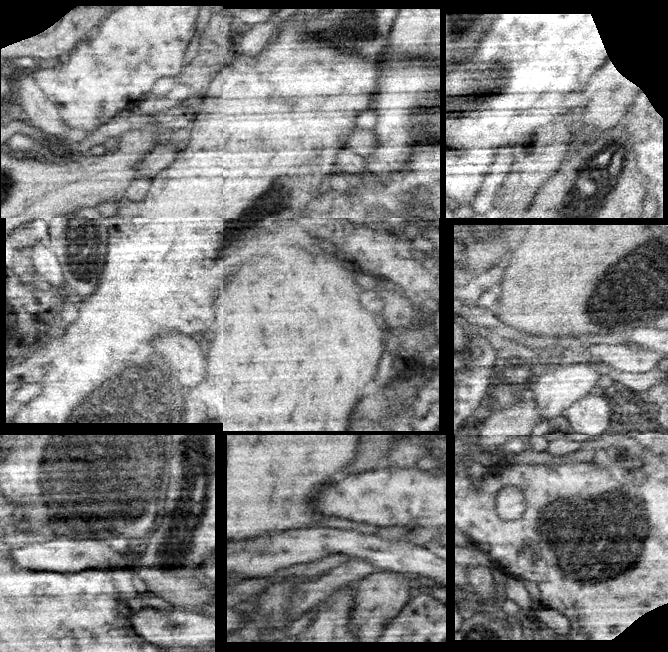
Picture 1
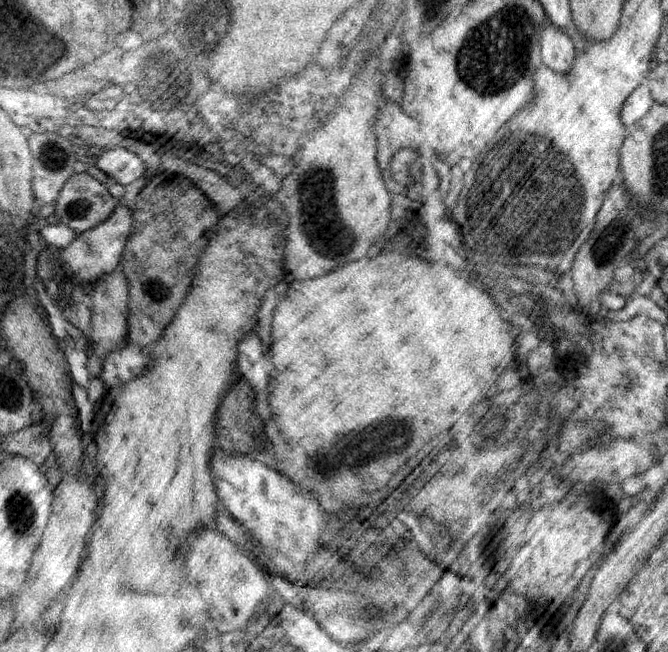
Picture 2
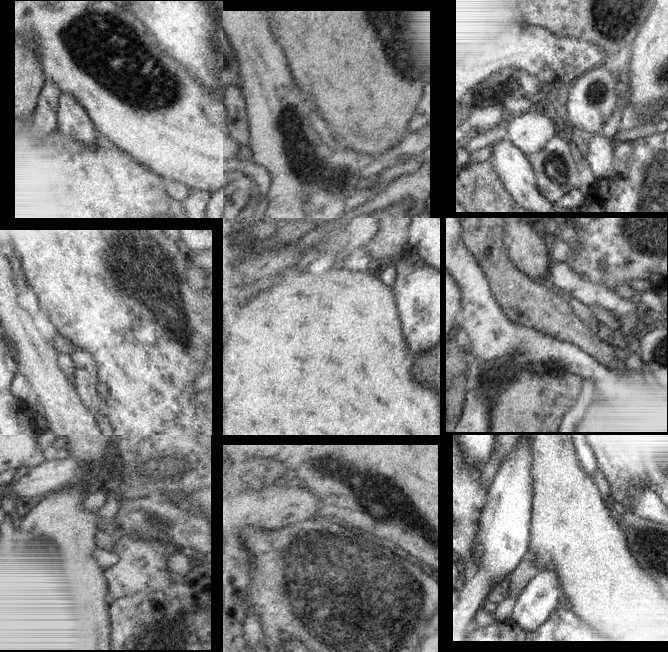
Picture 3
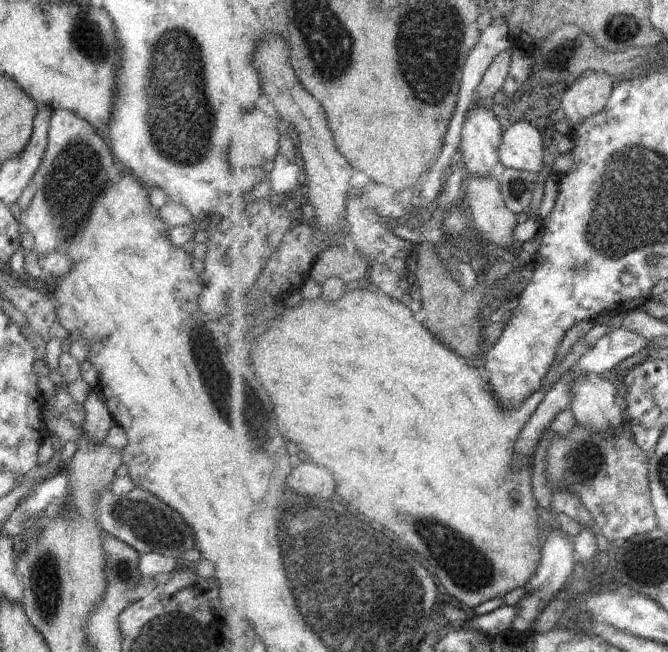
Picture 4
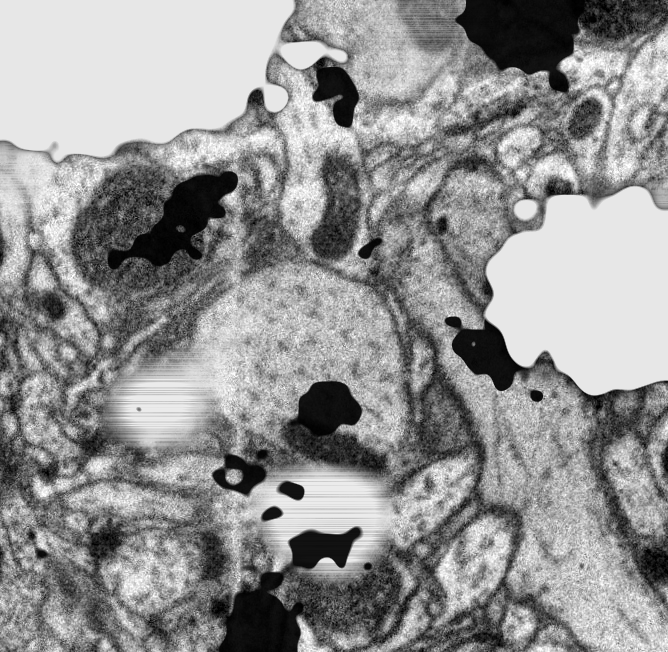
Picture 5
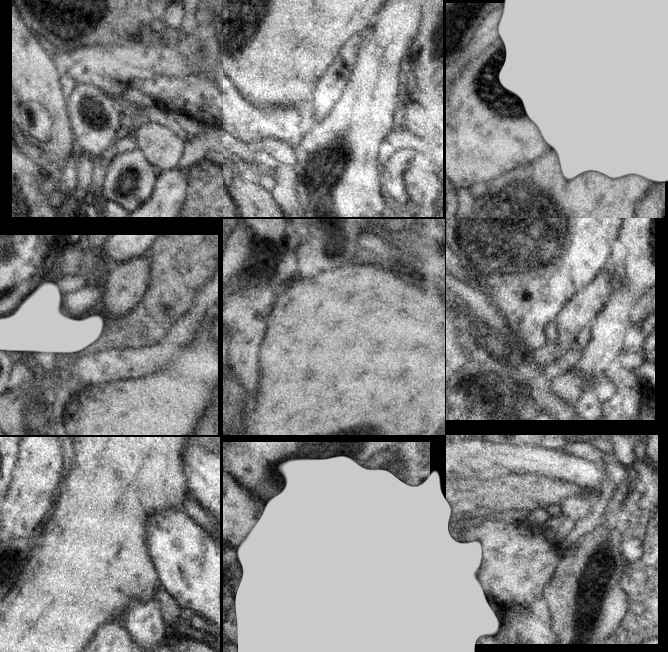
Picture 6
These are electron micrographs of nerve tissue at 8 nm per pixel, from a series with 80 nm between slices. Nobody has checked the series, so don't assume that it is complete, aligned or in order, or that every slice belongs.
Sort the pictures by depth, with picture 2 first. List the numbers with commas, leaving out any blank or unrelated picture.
2, 5, 6, 3, 1, 4

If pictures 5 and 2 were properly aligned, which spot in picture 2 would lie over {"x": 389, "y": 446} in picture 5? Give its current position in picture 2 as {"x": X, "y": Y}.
{"x": 299, "y": 441}

